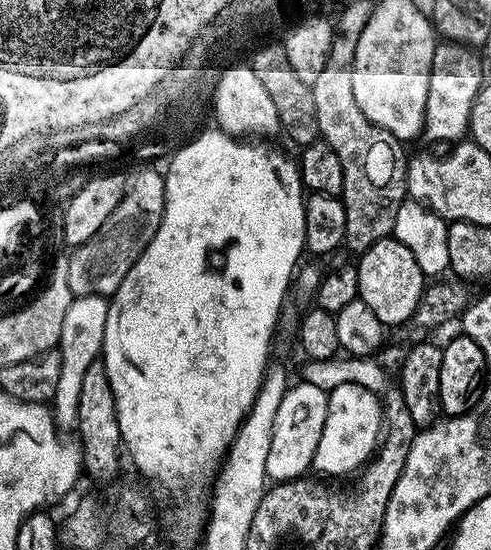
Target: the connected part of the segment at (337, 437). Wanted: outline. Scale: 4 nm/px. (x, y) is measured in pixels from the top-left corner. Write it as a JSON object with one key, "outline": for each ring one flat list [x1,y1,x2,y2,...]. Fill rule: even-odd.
{"outline":[[343,382,330,387,327,395,327,415,321,440,313,463,314,469,323,474,351,474,371,461,380,441,383,428,381,398,370,385,359,382]]}

